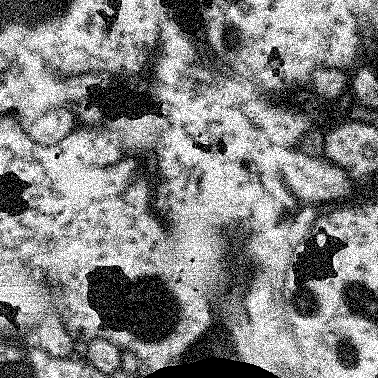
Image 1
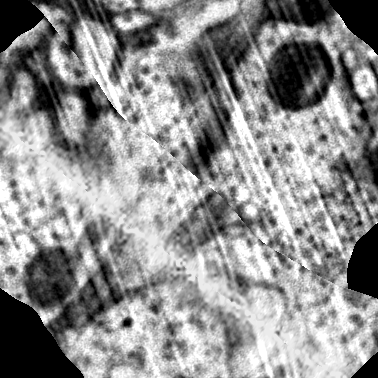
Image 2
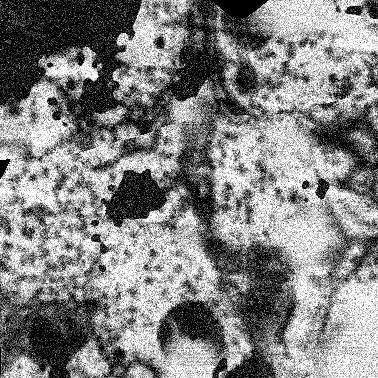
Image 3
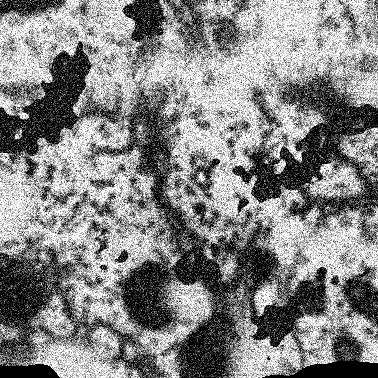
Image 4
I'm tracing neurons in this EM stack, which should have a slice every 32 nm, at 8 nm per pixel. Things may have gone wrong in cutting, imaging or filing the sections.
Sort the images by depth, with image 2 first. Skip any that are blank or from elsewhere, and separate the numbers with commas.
2, 3, 1, 4

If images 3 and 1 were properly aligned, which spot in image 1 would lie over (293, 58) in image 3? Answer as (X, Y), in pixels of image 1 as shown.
(275, 11)

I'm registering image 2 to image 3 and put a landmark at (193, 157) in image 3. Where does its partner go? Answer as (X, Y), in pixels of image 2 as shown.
(203, 231)

